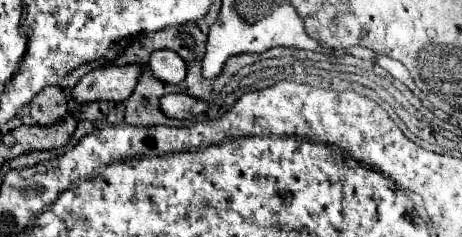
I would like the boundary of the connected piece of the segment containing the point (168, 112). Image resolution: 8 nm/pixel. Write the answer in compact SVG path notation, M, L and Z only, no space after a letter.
M174 93L174 95L164 95L160 99L160 109L166 117L172 119L190 119L206 111L206 103L194 97L188 97L184 93Z

